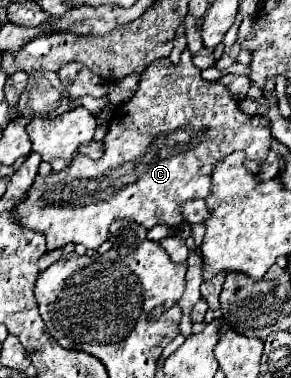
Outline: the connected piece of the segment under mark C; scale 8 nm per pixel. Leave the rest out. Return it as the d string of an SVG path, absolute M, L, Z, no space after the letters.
M184 50L178 64L172 64L168 58L152 62L146 74L142 74L140 88L132 100L114 110L114 118L110 120L108 134L104 138L104 156L92 160L76 154L62 172L54 172L48 178L38 176L28 194L28 202L16 210L16 218L20 218L22 226L44 232L48 238L48 250L56 250L68 242L96 250L106 242L108 226L118 218L136 220L144 228L152 228L156 224L176 228L184 222L180 202L188 198L208 198L212 166L216 166L222 156L242 150L246 154L246 170L256 174L260 170L260 162L264 162L270 152L270 140L272 134L268 118L248 118L242 114L238 104L230 96L226 98L226 92L220 90L218 82L208 82L200 76L200 70L192 64L190 50Z

